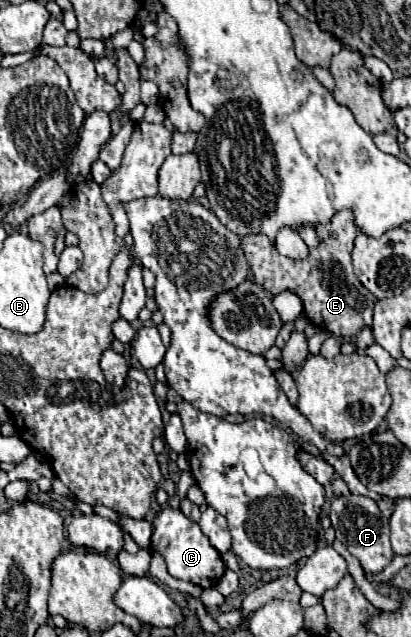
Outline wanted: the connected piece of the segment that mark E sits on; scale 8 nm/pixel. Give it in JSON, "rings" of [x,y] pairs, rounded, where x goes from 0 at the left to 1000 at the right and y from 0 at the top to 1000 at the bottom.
{"rings":[[[820,333],[820,339],[810,339],[800,352],[781,352],[781,358],[771,358],[771,367],[786,377],[781,386],[757,392],[752,405],[732,411],[684,402],[655,383],[655,374],[635,367],[596,370],[586,377],[586,389],[616,427],[620,446],[640,449],[664,465],[689,455],[723,462],[737,474],[737,493],[762,512],[776,512],[825,531],[859,531],[888,512],[903,512],[903,496],[912,480],[908,462],[893,452],[883,452],[883,446],[859,430],[854,418],[854,392],[859,392],[859,377],[869,370],[859,336]]]}

